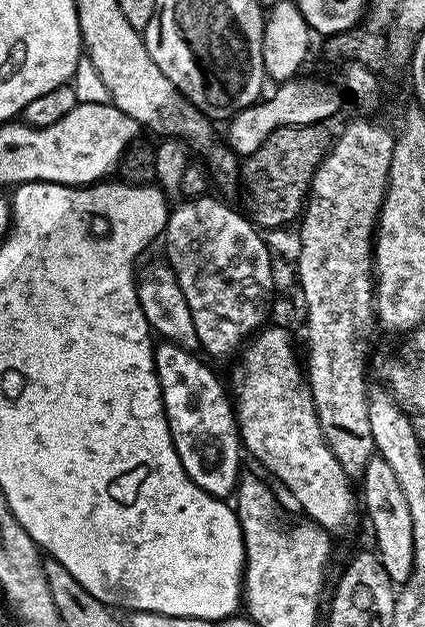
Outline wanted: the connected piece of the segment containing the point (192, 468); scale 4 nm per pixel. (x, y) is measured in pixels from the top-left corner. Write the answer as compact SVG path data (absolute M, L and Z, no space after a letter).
M168 341L158 342L153 353L161 399L165 402L165 416L183 469L199 489L216 499L228 500L236 492L239 482L237 466L243 456L237 416L216 373L204 363L204 358L197 357L194 352Z

